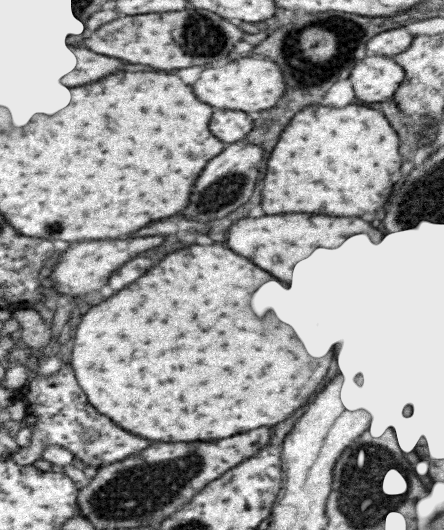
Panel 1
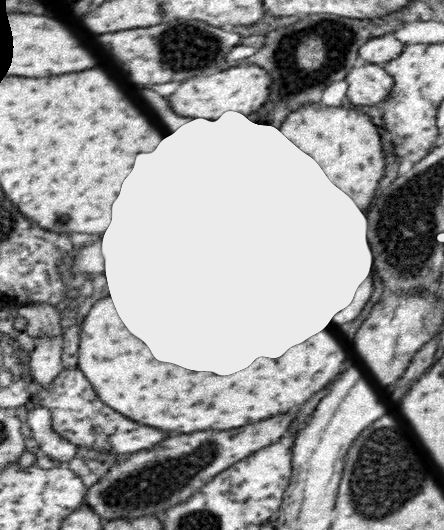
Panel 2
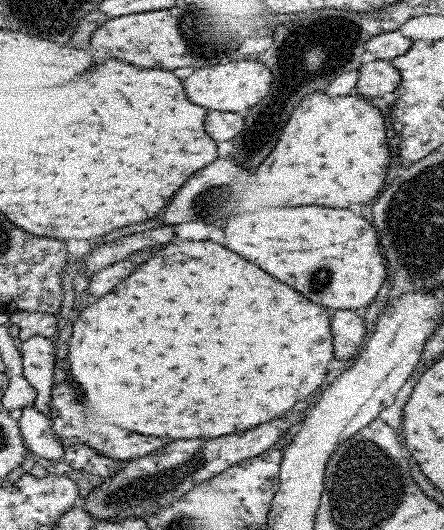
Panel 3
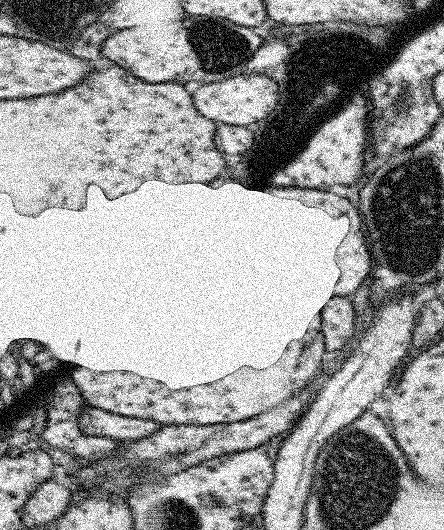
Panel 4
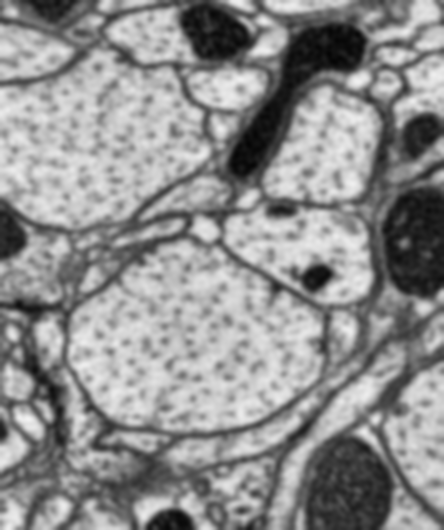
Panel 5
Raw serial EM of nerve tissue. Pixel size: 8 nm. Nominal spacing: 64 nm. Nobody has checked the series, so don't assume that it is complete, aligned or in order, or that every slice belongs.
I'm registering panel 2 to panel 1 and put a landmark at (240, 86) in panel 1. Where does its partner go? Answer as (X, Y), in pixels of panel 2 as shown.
(229, 94)

